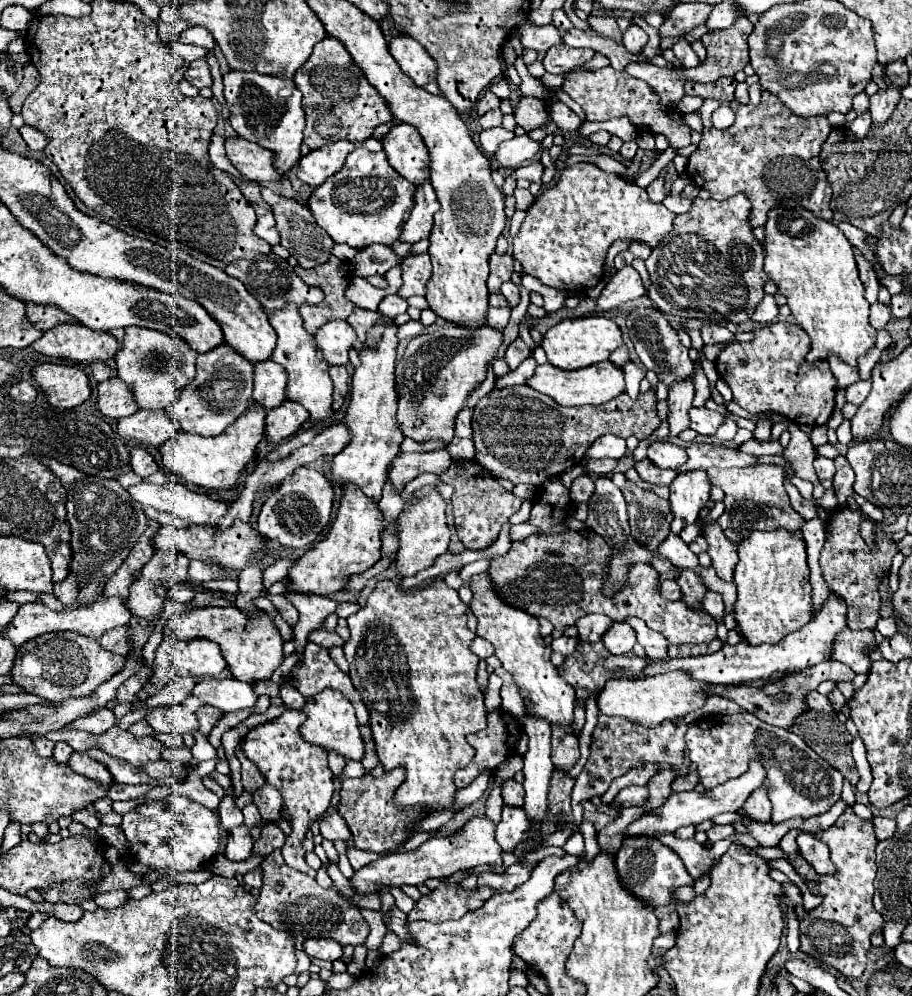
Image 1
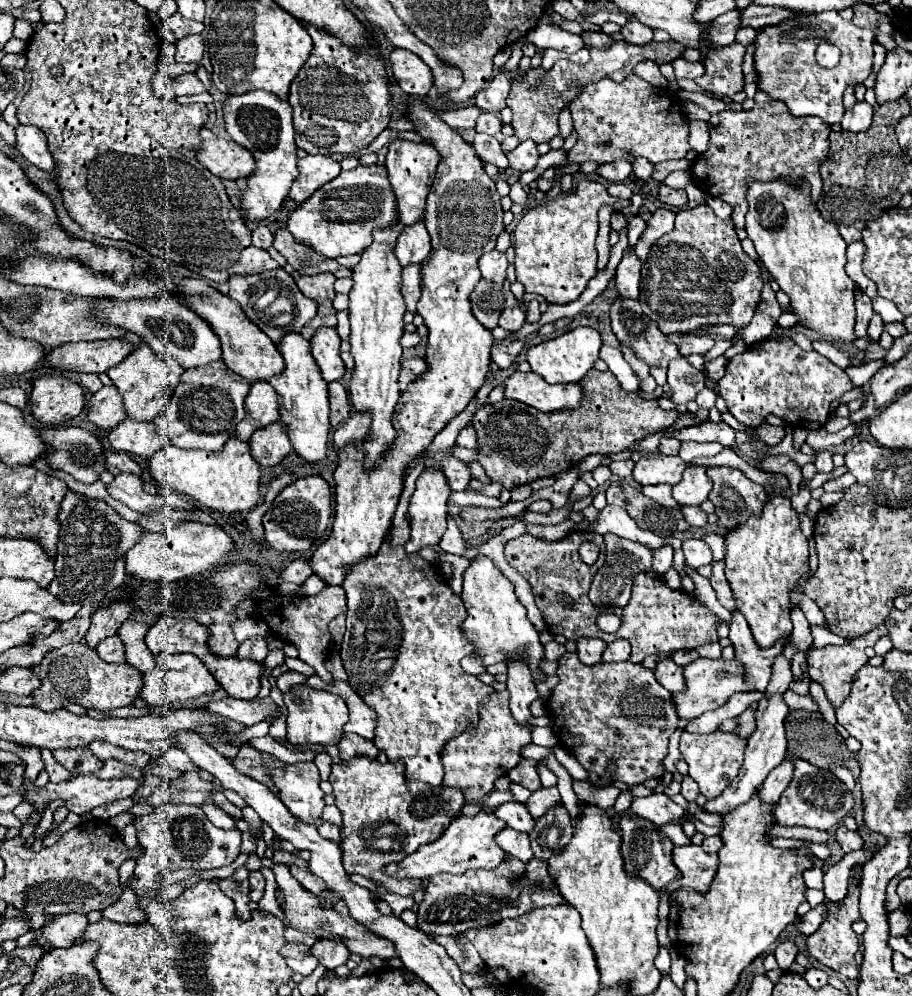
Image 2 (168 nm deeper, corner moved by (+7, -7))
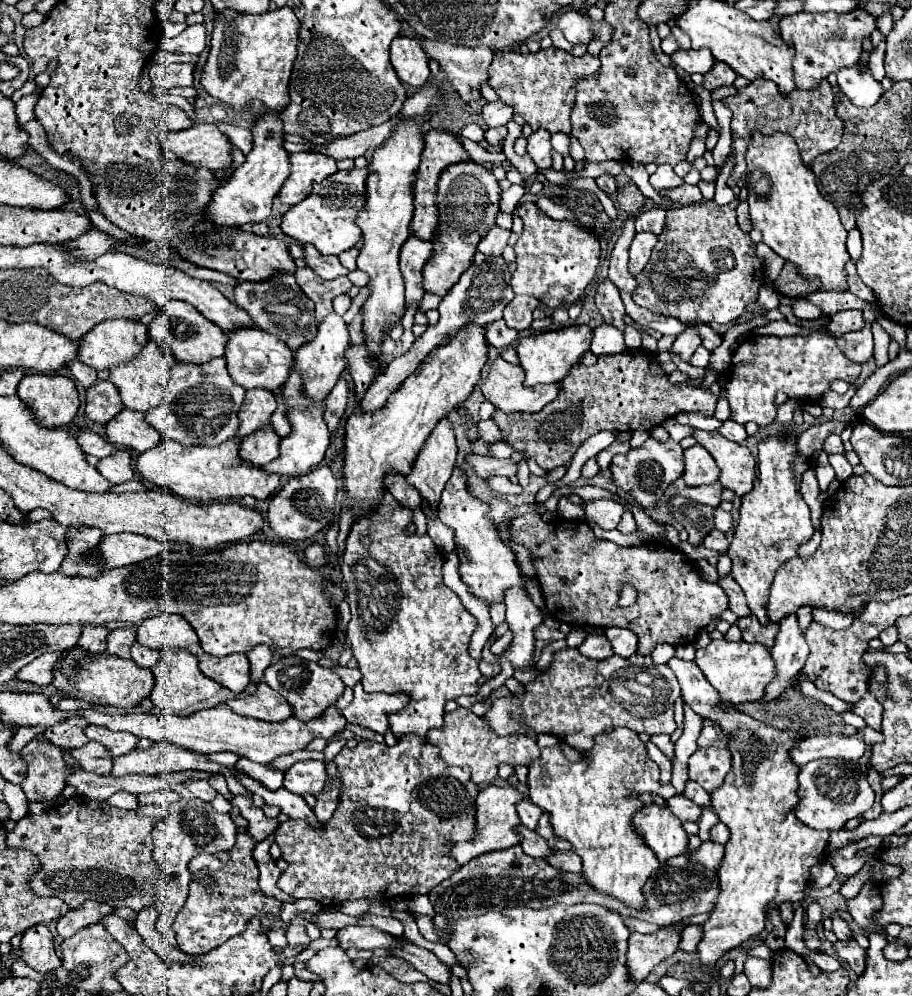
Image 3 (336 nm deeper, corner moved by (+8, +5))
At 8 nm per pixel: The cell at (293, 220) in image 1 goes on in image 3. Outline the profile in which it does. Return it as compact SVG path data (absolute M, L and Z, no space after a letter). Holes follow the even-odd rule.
M306 244L304 246L304 260L308 262L308 266L314 270L314 272L318 272L324 280L332 280L332 278L336 278L338 274L342 276L346 276L348 274L348 270L340 264L340 260L338 260L338 256L322 256L312 244Z

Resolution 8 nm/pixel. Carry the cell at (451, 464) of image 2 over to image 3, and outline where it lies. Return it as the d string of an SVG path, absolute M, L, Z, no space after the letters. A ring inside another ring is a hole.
M476 454L468 456L466 464L468 464L470 468L474 468L476 474L478 474L480 478L484 478L484 480L490 478L490 476L506 476L506 478L510 478L510 476L514 476L514 474L518 472L516 462L512 462L512 460L488 458L488 456L476 456Z

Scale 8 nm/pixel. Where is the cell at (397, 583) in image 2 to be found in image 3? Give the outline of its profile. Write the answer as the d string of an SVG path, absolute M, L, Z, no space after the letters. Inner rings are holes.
M384 492L382 500L378 500L378 504L372 506L372 512L368 516L358 516L352 524L352 530L346 538L346 550L342 554L342 576L344 576L344 588L348 592L348 604L352 610L352 620L348 624L348 642L352 648L354 658L358 660L358 668L362 672L362 686L366 692L388 692L388 694L396 694L396 692L408 692L410 694L410 702L404 710L400 710L398 714L390 714L390 730L394 732L396 738L400 738L402 734L416 734L416 736L426 736L428 730L442 726L442 716L444 716L444 702L448 702L450 698L458 698L462 694L476 694L478 692L478 680L482 678L482 672L478 670L478 662L468 654L468 646L470 646L470 636L478 624L478 620L464 608L464 604L460 602L460 598L442 582L442 552L438 548L434 548L434 542L430 540L430 536L416 536L416 534L406 534L406 526L412 522L414 512L410 512L410 508L406 508L404 504L398 504L398 500L394 500L394 496L390 496L390 492Z

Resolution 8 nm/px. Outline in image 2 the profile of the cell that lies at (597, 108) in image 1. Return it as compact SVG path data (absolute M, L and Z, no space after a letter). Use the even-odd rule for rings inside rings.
M627 76L623 82L603 78L595 84L587 84L587 88L581 88L579 96L569 104L569 110L579 134L575 146L569 150L571 162L583 164L595 160L605 164L621 156L633 162L643 156L657 164L671 158L685 158L691 150L687 142L689 120L683 116L681 104L639 76Z

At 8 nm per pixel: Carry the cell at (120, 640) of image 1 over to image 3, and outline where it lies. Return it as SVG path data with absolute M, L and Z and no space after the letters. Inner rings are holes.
M116 628L108 634L108 654L114 654L118 658L132 658L130 646L136 642L136 630L134 628Z

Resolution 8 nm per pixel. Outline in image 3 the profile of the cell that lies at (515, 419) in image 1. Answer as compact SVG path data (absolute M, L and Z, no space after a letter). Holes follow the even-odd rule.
M628 348L618 356L600 356L594 366L574 364L568 376L560 382L558 398L546 404L540 412L506 414L496 410L492 420L500 426L506 444L514 446L518 452L526 452L526 458L534 458L542 470L552 472L560 466L568 468L580 444L596 432L652 430L680 412L714 414L718 402L716 394L708 388L670 384L656 356L650 358L646 352L646 348Z

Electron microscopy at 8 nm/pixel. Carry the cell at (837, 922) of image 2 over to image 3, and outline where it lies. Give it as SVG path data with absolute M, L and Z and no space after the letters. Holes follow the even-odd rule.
M850 940L848 946L846 946L844 942L834 942L834 948L836 948L838 958L844 960L844 962L848 962L850 968L852 968L858 976L864 972L864 968L866 968L866 966L864 966L864 964L866 964L866 952L864 952L854 940Z

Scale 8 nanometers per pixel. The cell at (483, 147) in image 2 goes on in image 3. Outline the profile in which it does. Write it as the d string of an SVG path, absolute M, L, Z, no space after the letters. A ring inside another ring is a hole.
M466 124L460 130L460 136L462 138L468 138L468 140L474 140L474 142L480 142L484 138L484 130L478 124Z

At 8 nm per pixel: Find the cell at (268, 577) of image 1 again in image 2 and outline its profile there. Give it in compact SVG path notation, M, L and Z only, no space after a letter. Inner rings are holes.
M301 558L301 560L293 560L293 562L289 562L289 564L283 568L283 572L279 574L279 578L281 578L283 582L303 584L311 574L313 574L313 570L311 570L309 562Z

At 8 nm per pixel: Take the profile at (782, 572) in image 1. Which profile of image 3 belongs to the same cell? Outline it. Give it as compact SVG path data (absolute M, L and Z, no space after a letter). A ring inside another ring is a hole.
M768 436L758 446L758 476L754 488L742 496L740 520L734 528L728 556L732 558L732 578L742 586L748 608L762 624L768 624L764 604L776 570L798 556L798 546L814 534L810 508L800 494L802 474L812 466L812 458L798 454L796 436Z

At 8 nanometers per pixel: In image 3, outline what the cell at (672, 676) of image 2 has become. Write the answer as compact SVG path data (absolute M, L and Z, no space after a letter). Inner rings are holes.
M672 658L668 666L682 686L684 702L690 704L698 716L712 720L722 728L728 736L726 746L732 754L732 768L724 784L712 792L712 808L730 828L730 840L718 870L722 892L716 908L710 912L710 920L704 922L704 938L698 944L700 962L716 964L728 950L764 930L764 906L768 902L782 904L786 900L800 902L804 898L802 888L810 880L810 868L824 862L830 834L826 830L812 830L794 816L800 766L792 764L790 750L802 736L792 730L766 726L734 708L724 710L718 692L694 662Z

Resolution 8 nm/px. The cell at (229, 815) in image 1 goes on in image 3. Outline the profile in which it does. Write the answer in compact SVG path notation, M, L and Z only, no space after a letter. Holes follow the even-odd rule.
M206 780L188 782L188 786L186 786L186 788L192 792L192 796L196 796L196 798L200 798L200 800L204 800L204 802L214 800L214 796L216 796L216 790L214 790Z

